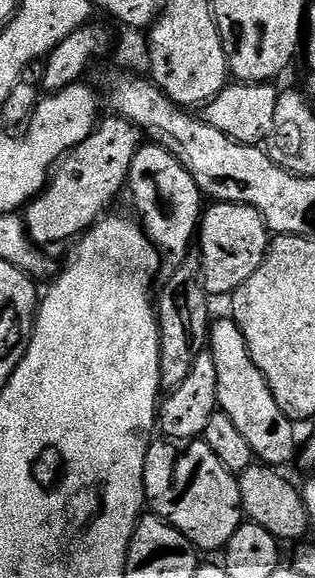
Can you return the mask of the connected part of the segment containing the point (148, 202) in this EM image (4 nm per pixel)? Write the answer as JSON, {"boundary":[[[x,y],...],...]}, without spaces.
{"boundary":[[[143,143],[136,155],[132,155],[129,193],[138,208],[137,216],[142,228],[150,236],[150,242],[158,248],[162,259],[161,272],[166,275],[174,273],[192,252],[204,212],[204,195],[196,187],[196,179],[188,175],[180,159],[176,159],[176,155],[172,155],[161,143]]]}

